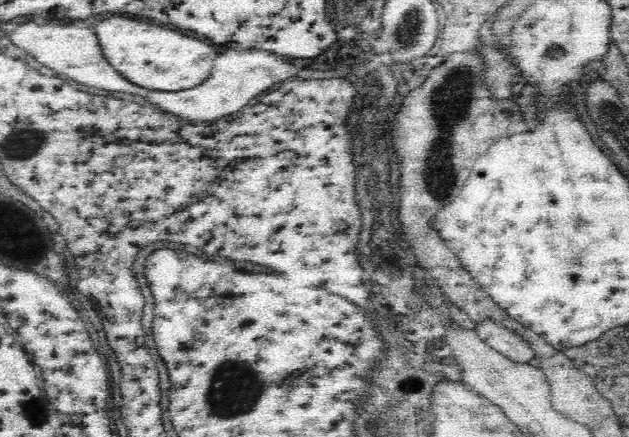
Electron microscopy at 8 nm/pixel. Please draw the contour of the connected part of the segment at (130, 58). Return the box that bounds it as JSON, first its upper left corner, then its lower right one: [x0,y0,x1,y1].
[93,16,218,92]

